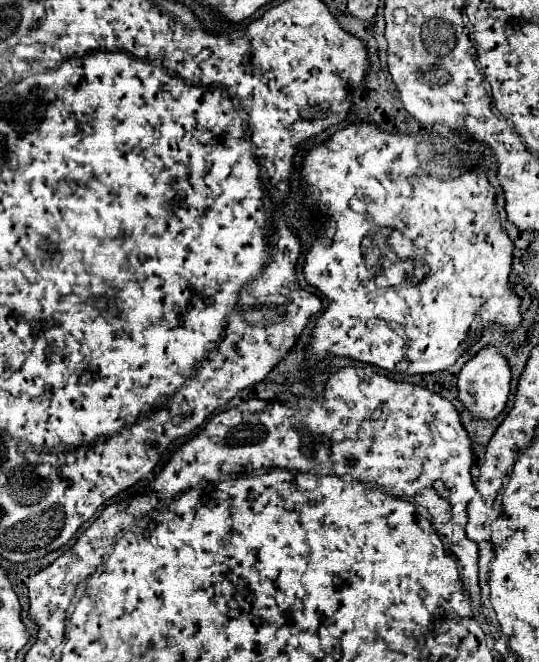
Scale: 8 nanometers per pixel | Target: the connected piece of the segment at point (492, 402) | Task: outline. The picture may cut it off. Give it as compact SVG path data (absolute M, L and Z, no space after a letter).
M486 347L462 367L458 375L458 399L470 411L472 417L492 421L506 407L508 391L510 391L510 377L512 375L510 375L508 361L502 355L498 355L496 347Z

